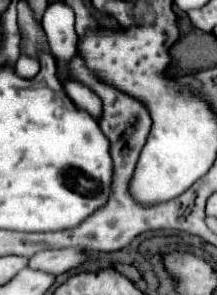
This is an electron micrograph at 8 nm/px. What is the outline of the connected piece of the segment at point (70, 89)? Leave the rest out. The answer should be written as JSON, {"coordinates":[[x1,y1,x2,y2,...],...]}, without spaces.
{"coordinates":[[70,81,70,83,66,83,66,93,68,93,68,97,72,97,72,101,76,101,76,105,80,109,86,109,94,119,100,117,100,111,102,111,100,105,102,103,88,87,78,85,76,81]]}

